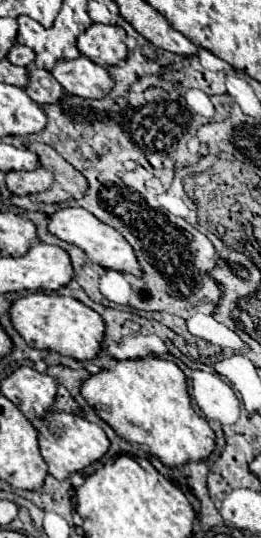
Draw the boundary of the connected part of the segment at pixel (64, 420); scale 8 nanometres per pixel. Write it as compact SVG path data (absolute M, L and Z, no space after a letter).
M47 412L41 418L39 448L41 448L41 456L45 458L45 462L49 466L49 474L57 480L65 480L69 474L79 472L85 466L93 464L95 460L103 458L103 454L109 450L109 438L97 424L93 424L81 416Z

